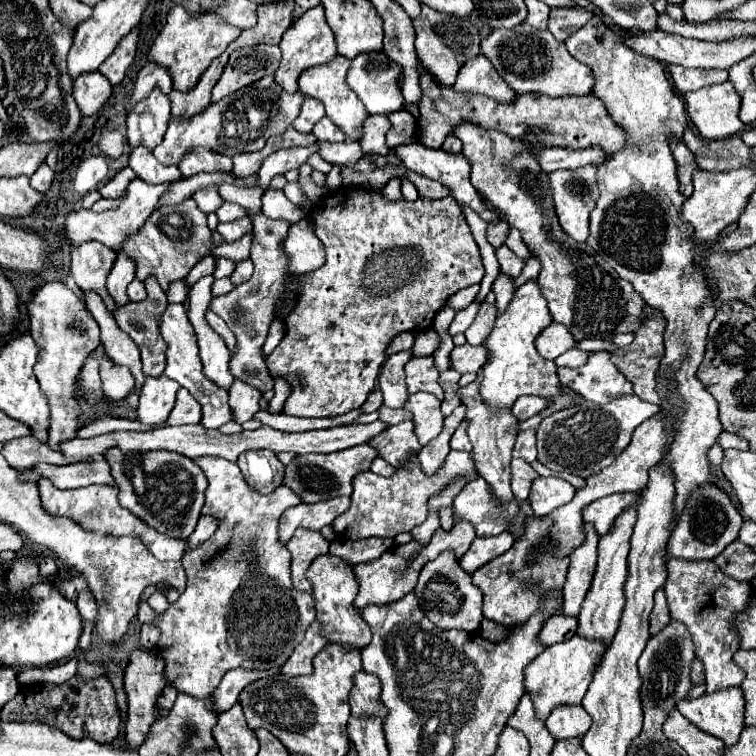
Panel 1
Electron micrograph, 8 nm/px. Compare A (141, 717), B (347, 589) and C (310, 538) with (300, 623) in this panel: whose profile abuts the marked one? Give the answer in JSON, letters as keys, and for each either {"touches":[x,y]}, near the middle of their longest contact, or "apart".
{"A":{"touches":[163,666]},"B":{"touches":[314,605]},"C":{"touches":[290,574]}}

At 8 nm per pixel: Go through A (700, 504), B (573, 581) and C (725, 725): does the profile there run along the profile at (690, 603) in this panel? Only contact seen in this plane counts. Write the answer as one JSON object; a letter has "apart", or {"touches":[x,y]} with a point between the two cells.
{"A":{"touches":[689,559]},"B":"apart","C":{"touches":[722,689]}}

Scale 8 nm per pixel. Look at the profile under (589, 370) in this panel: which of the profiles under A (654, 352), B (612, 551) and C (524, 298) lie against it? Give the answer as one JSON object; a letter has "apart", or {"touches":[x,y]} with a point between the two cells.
{"A":{"touches":[622,372]},"B":"apart","C":{"touches":[559,378]}}

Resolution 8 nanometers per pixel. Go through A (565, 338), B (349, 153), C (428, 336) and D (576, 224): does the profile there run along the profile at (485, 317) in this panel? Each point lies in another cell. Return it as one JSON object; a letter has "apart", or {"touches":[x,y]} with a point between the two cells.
{"A":"apart","B":"apart","C":"apart","D":"apart"}

